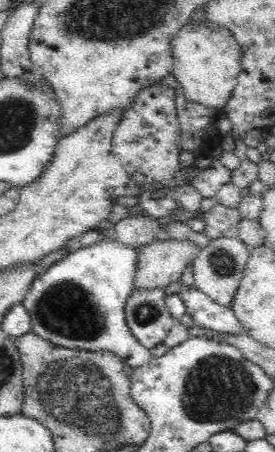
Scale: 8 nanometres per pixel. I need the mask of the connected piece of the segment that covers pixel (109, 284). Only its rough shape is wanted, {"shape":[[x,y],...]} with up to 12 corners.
{"shape":[[76,249],[21,301],[55,346],[153,355],[124,311],[139,249]]}

